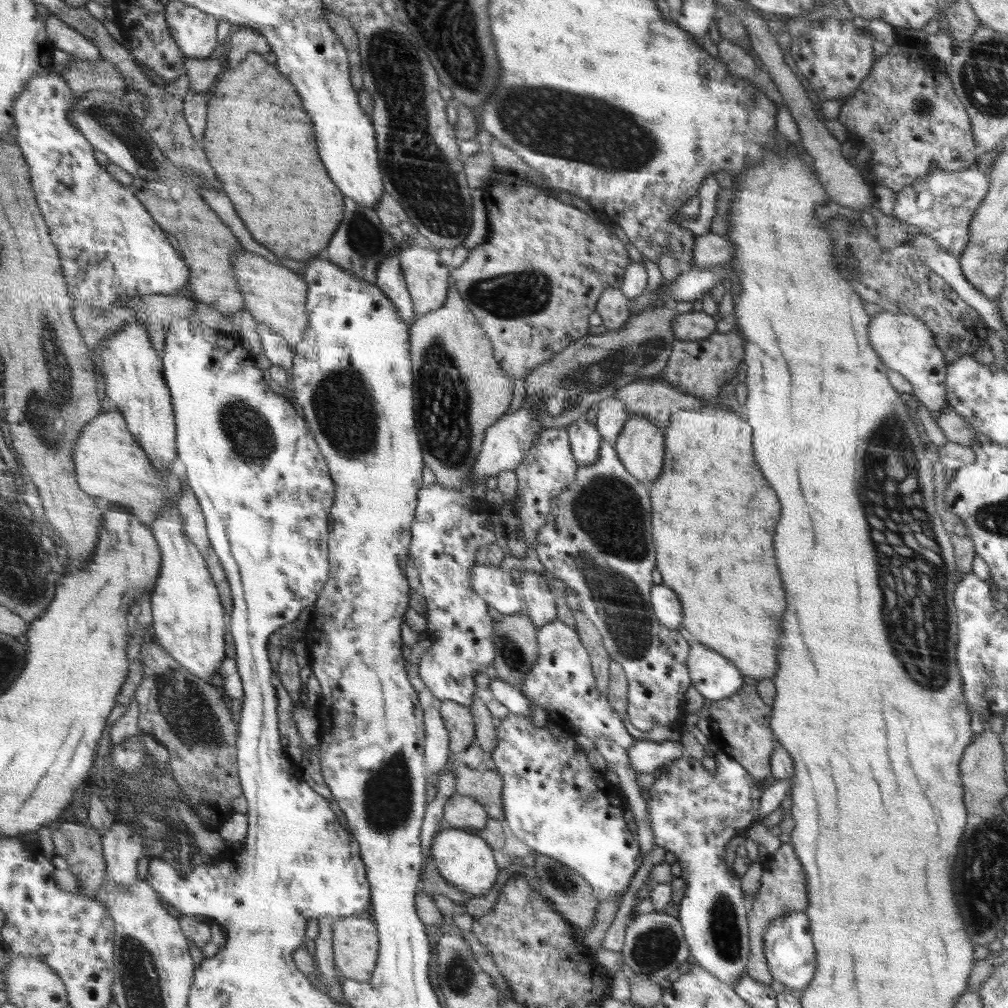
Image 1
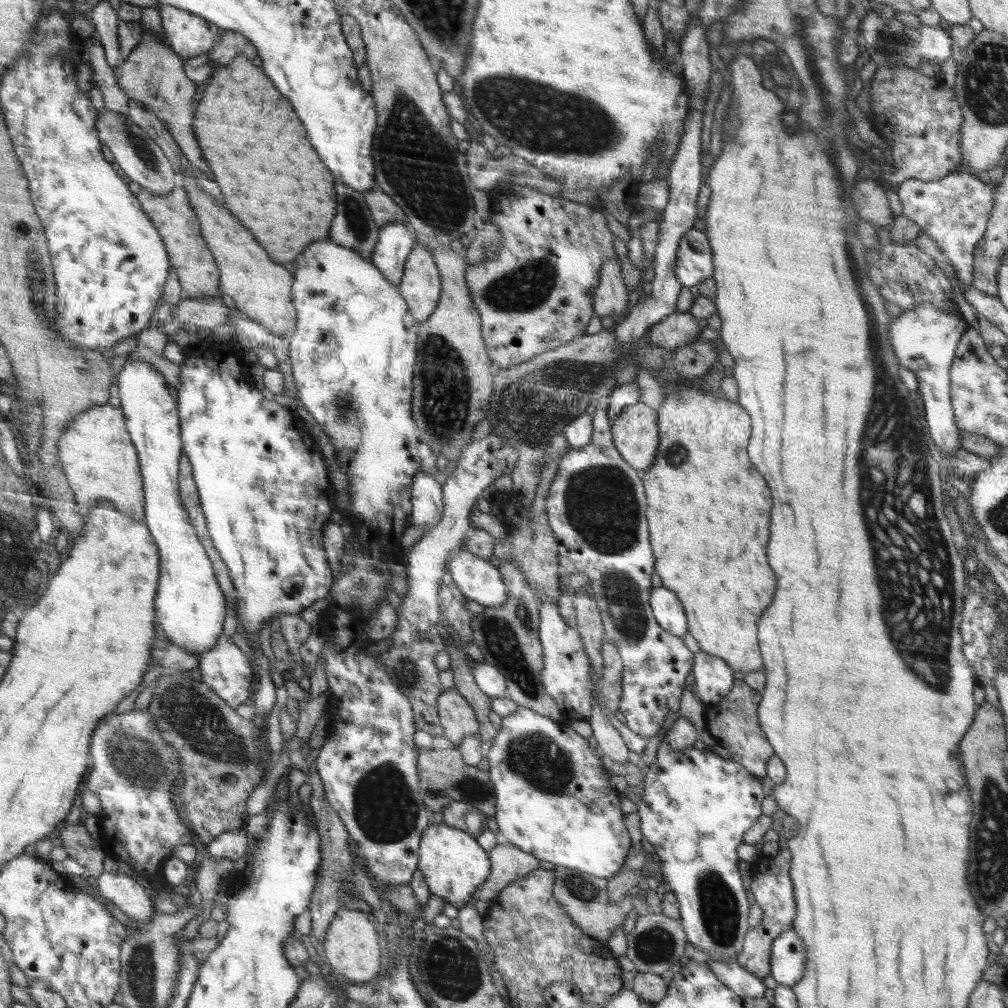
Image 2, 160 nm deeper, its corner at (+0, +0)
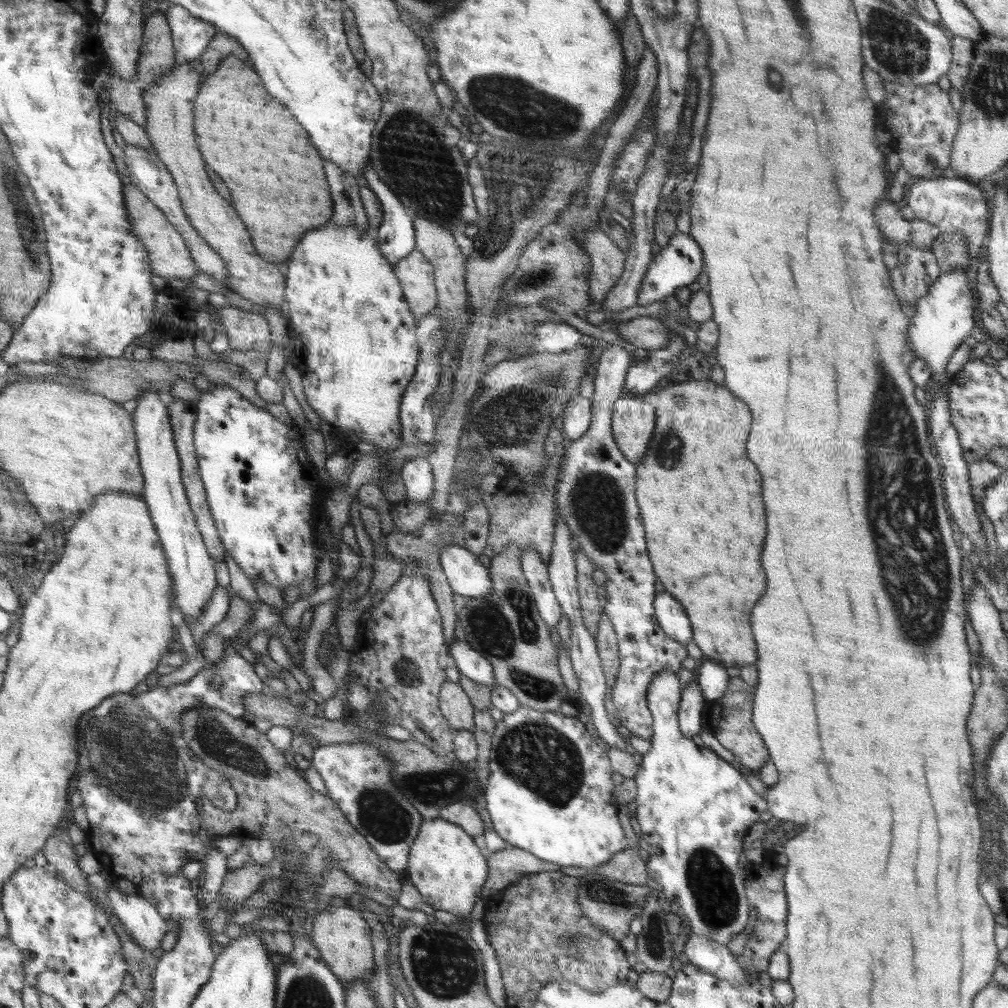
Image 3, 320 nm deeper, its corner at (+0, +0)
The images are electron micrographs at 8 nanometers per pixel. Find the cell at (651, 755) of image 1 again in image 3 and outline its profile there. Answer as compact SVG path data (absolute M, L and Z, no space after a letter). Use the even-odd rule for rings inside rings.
M696 678L690 686L681 690L681 701L677 714L681 733L685 738L696 739L701 732L705 715L705 703Z

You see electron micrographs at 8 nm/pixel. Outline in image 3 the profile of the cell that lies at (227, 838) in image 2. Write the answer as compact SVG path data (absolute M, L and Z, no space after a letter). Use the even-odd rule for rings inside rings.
M218 849L211 851L203 864L204 884L198 890L200 898L204 904L208 905L219 896L218 891L222 887L222 881L230 870L226 867L227 856L224 855L224 852L218 851Z

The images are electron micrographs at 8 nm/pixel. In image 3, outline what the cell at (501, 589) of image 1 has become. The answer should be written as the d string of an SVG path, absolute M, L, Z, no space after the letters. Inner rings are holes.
M444 546L439 556L439 567L451 589L465 598L483 597L492 590L489 569L480 563L478 555L462 546Z

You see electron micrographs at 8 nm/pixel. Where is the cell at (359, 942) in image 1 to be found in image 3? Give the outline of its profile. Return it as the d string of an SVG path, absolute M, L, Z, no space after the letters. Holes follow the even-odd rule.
M342 904L339 907L330 906L323 910L323 913L309 914L311 923L311 939L317 945L321 958L330 965L330 968L351 982L353 979L361 977L372 968L374 958L372 958L372 940L370 940L370 928L358 914L358 910L352 909L348 905Z

